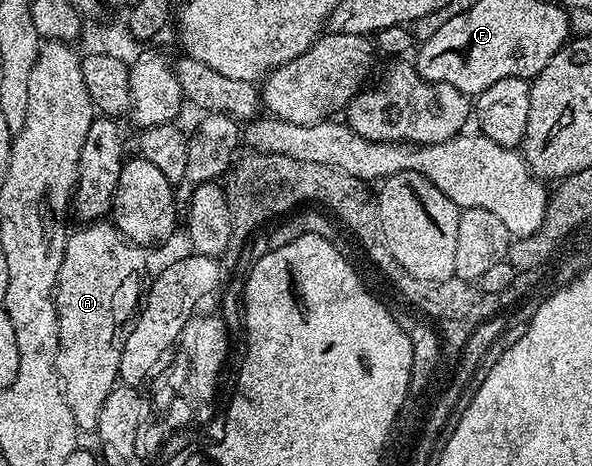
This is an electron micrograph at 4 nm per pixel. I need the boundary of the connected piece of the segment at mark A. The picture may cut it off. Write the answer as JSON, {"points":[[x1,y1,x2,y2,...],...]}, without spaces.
{"points":[[109,220,91,221,78,228,82,229,75,233,73,230,67,236,64,263,60,263,60,275,54,288,56,319,60,327,56,367,62,381,62,390,68,399,68,408,72,410,72,419,76,419,83,434,93,434,100,423,100,410,104,408,104,399,108,399,108,395,119,384,120,330,139,308,140,298,144,293,142,276,146,273,146,257,142,254,145,252,139,246,130,244]]}

